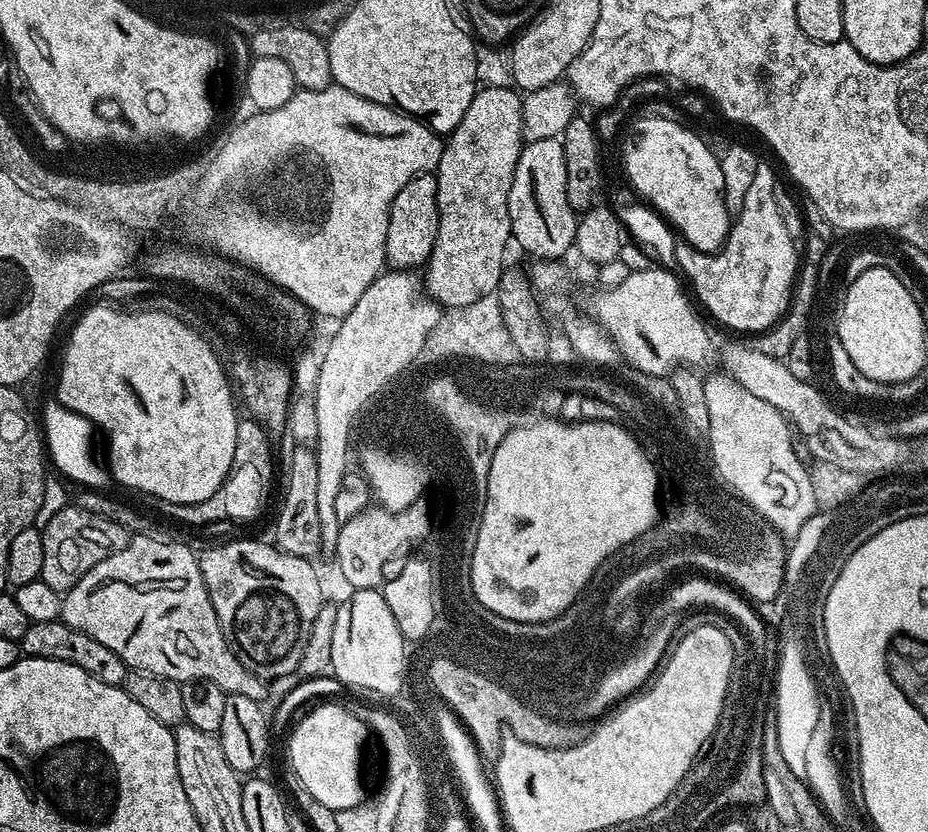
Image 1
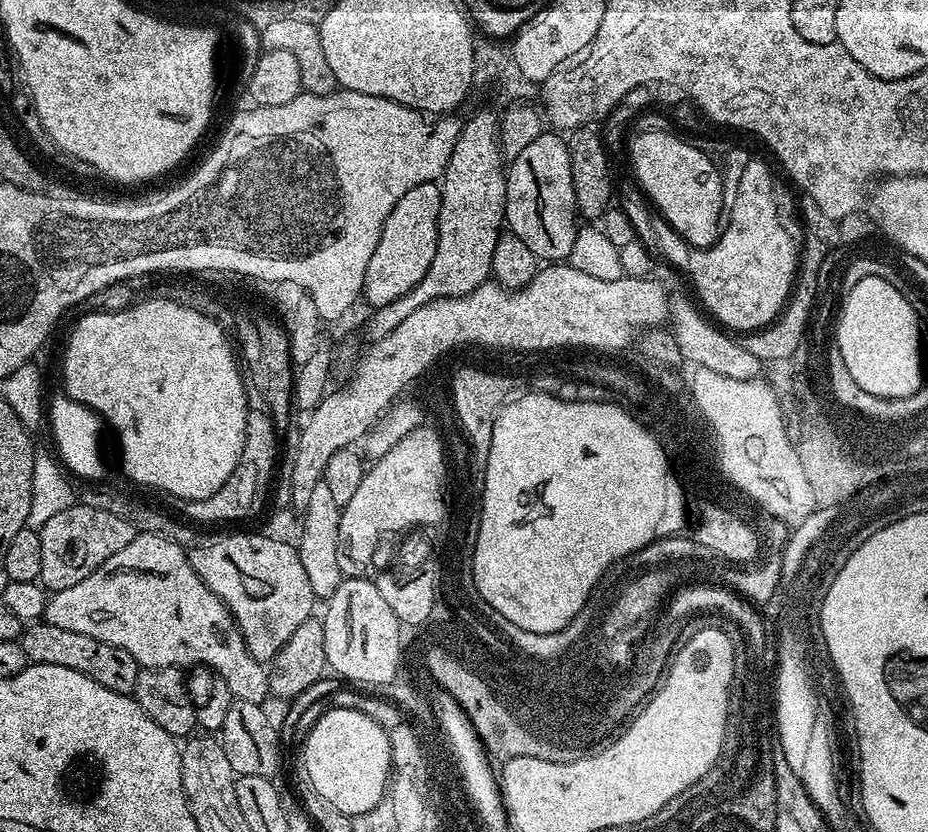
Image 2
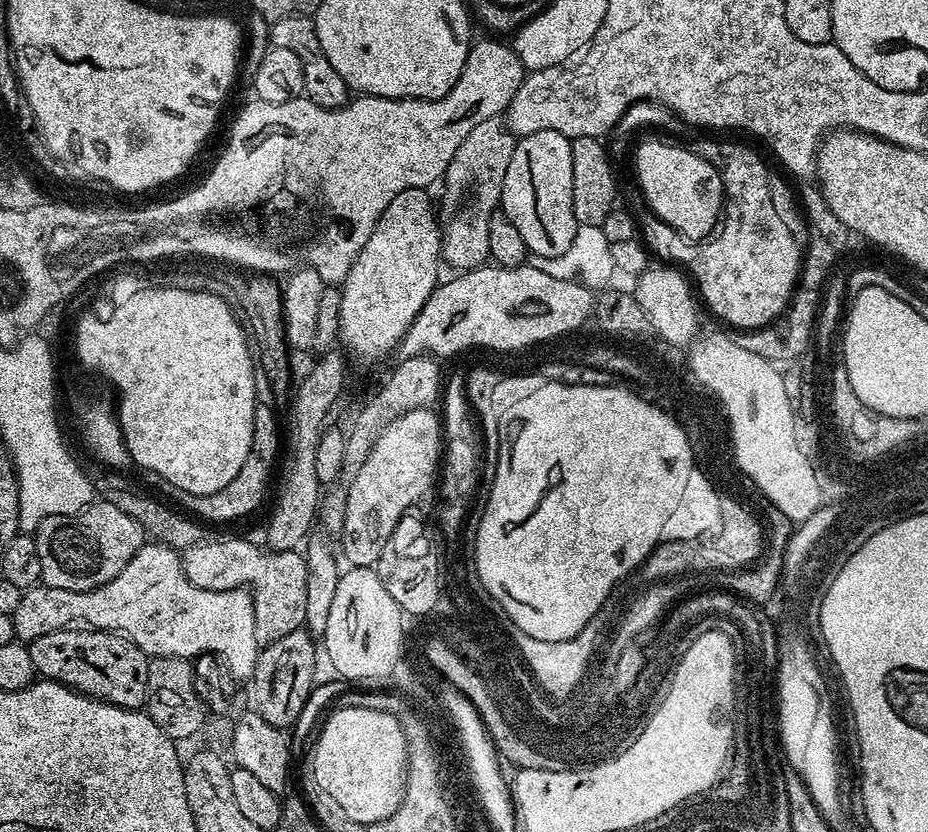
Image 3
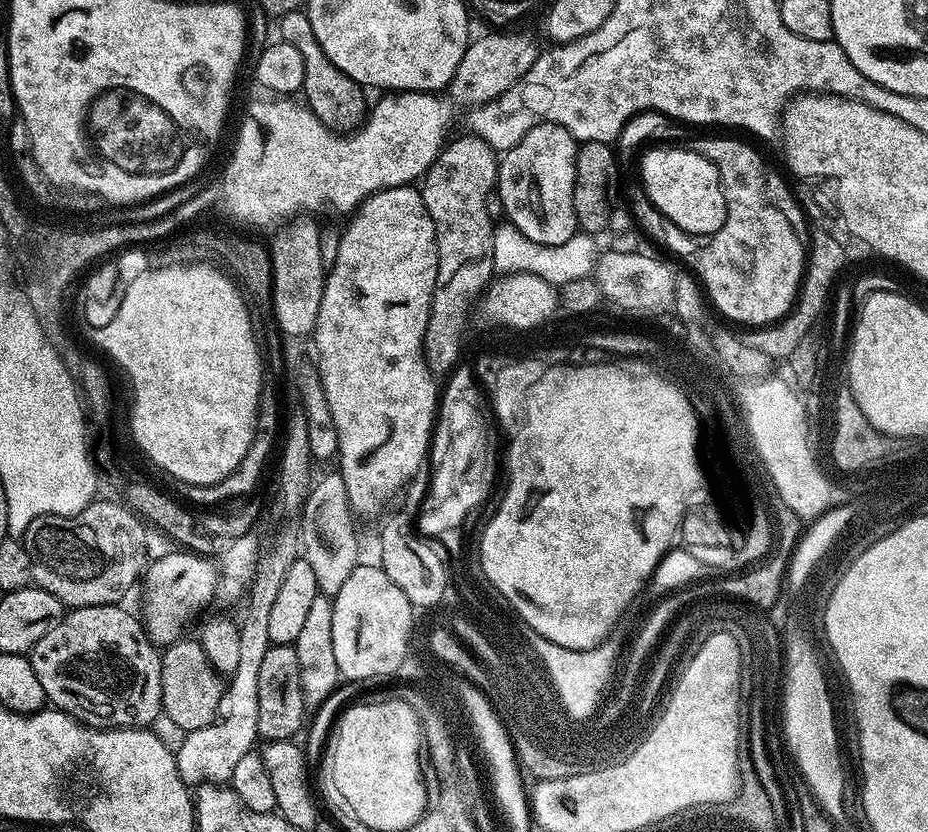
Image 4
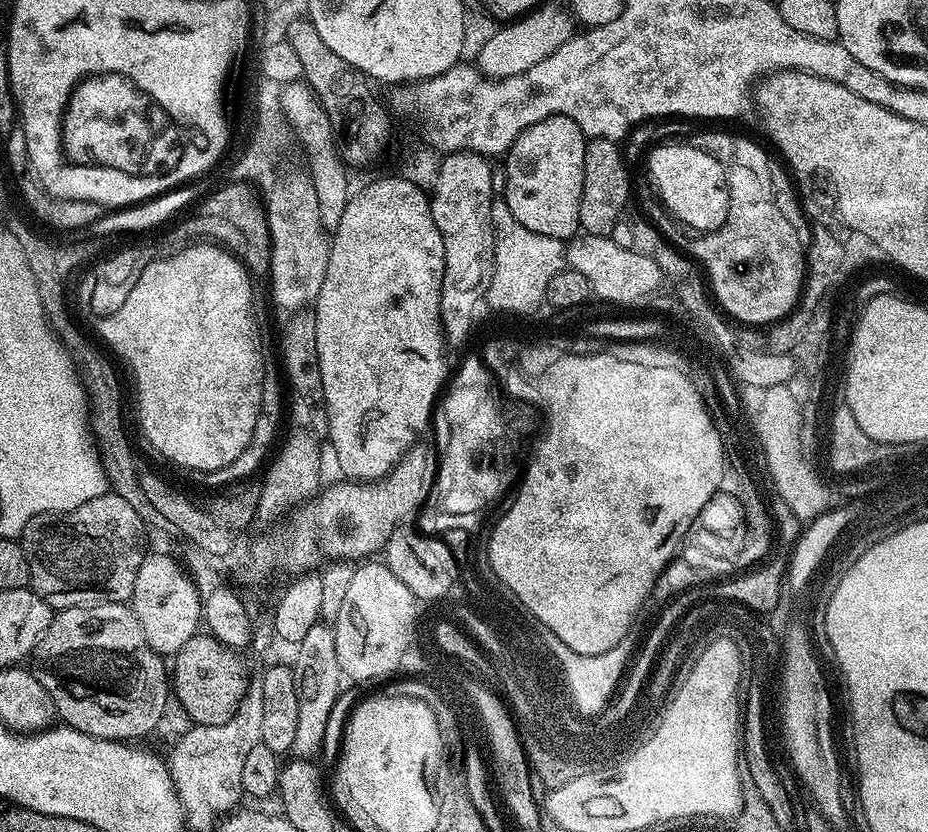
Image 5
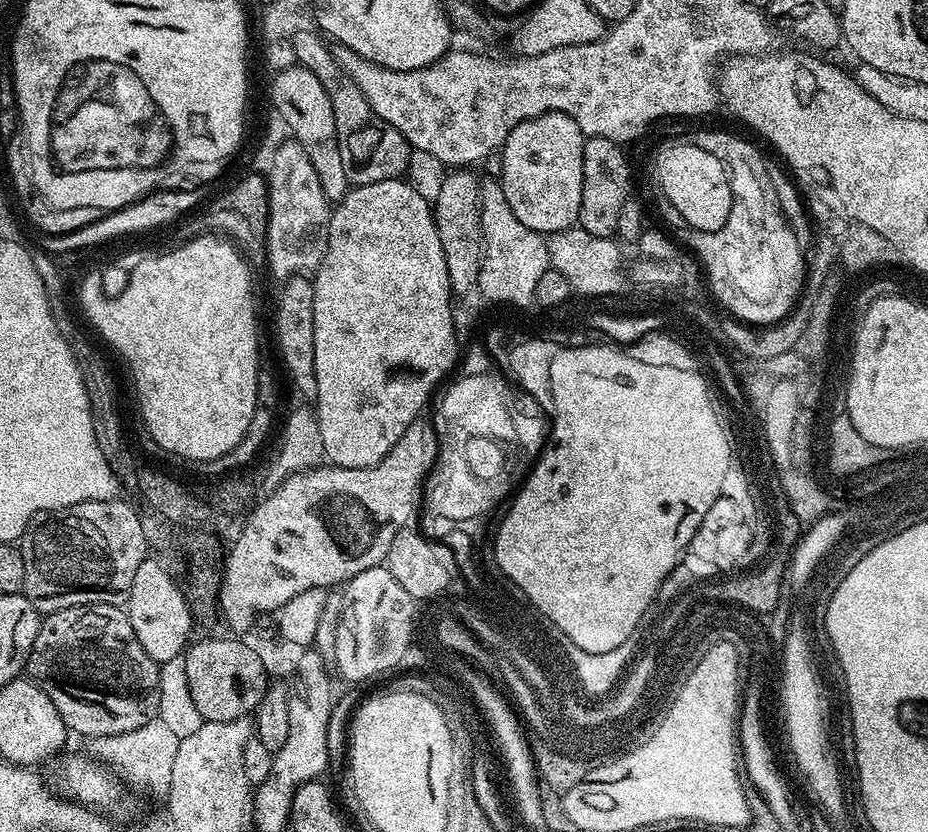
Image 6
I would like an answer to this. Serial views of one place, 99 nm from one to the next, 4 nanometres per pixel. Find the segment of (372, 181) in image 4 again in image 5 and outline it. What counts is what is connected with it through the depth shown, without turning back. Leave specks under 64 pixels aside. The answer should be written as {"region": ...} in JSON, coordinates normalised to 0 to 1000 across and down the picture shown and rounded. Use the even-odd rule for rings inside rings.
{"region":[[[583,7],[561,23],[536,32],[539,35],[518,55],[517,64],[514,65],[513,72],[511,71],[517,90],[532,96],[544,96],[546,91],[571,84],[571,79],[580,79],[584,70],[597,65],[597,60],[610,52],[619,41],[617,25],[613,16],[608,14]]]}

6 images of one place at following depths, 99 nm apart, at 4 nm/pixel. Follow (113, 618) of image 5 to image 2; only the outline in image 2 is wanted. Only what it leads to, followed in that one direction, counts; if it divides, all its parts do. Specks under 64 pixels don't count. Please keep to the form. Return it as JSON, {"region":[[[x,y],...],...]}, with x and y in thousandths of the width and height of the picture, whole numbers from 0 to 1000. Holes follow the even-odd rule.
{"region":[[[46,748],[31,749],[22,763],[20,772],[36,798],[71,800],[75,805],[84,805],[101,815],[101,820],[114,825],[114,829],[135,834],[147,831],[151,798],[144,791],[140,791],[136,781],[127,781],[127,776],[119,776],[114,772],[106,772],[106,767],[93,767],[93,762],[80,762],[80,757],[67,757],[67,752]]]}

